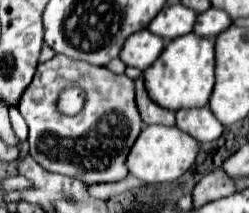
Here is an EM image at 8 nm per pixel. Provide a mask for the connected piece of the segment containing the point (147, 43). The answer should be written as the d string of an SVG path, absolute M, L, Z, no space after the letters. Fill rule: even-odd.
M141 30L141 32L135 32L133 36L129 36L119 58L127 66L147 70L161 56L163 48L165 48L165 40L161 36L155 36L149 30Z

